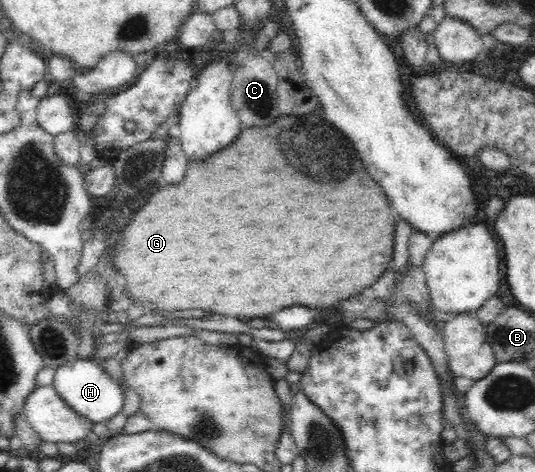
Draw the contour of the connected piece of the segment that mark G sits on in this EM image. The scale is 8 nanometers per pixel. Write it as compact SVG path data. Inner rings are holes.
M306 113L302 115L282 114L266 127L246 127L240 130L238 137L224 149L216 151L204 161L188 161L186 175L180 183L164 185L164 189L156 191L148 197L146 205L134 213L126 229L118 239L116 251L110 255L109 264L118 273L121 292L132 300L134 305L160 309L160 311L182 311L182 309L202 309L220 315L232 317L264 317L282 307L290 305L306 305L306 307L330 307L340 299L358 294L369 287L382 275L392 260L394 245L394 211L380 184L372 181L366 173L358 151L352 147L348 136L328 123L322 115Z

